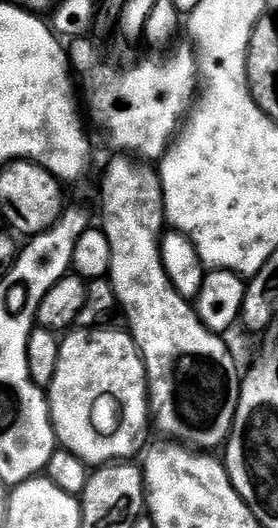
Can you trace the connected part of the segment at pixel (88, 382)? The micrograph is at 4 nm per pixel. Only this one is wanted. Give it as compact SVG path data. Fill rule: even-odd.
M72 328L63 335L58 368L46 393L48 404L52 407L52 425L56 428L59 445L86 463L115 464L121 460L135 459L132 457L144 446L148 426L150 430L148 370L135 338L127 329L100 329Z

